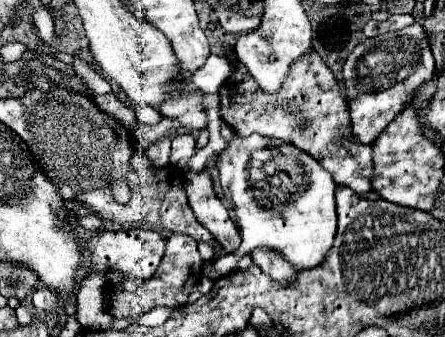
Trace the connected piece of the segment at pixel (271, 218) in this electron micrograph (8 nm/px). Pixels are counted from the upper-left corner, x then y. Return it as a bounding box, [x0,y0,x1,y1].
[213,134,336,276]

